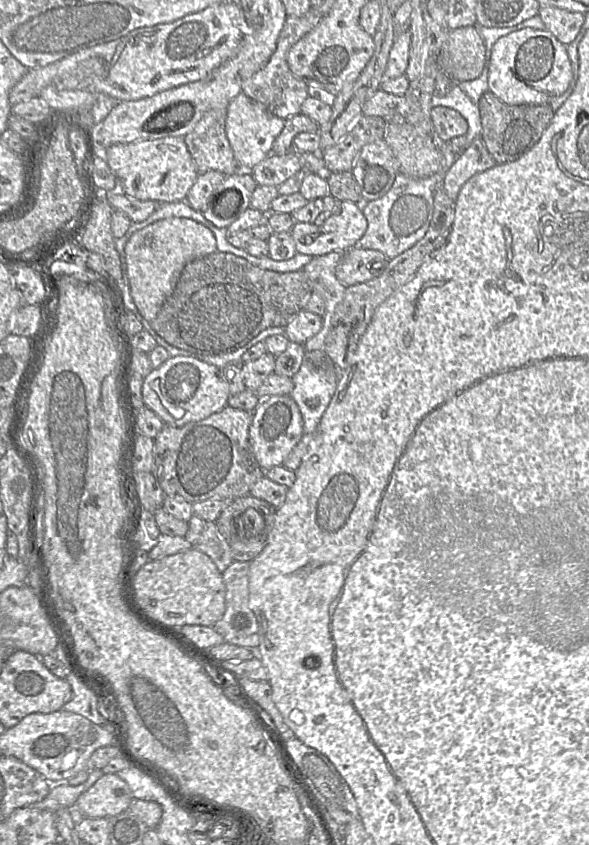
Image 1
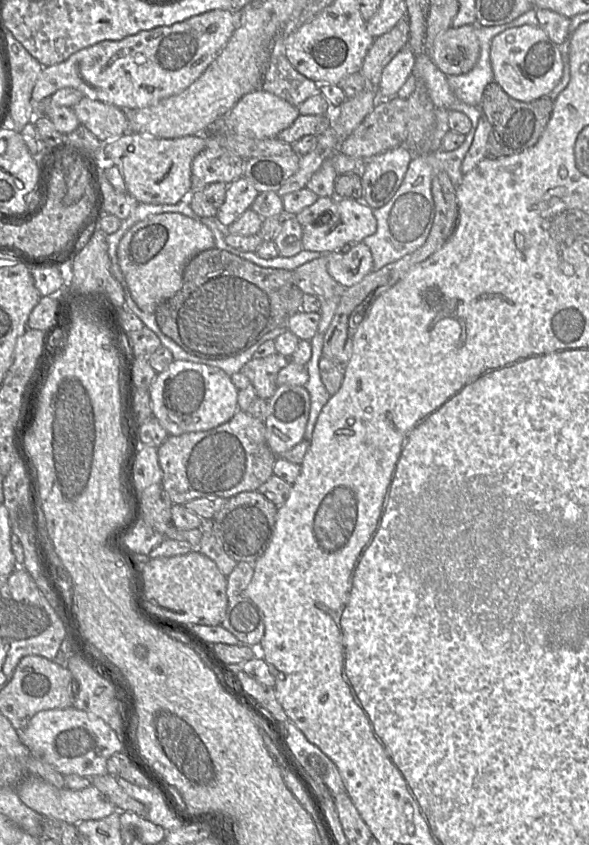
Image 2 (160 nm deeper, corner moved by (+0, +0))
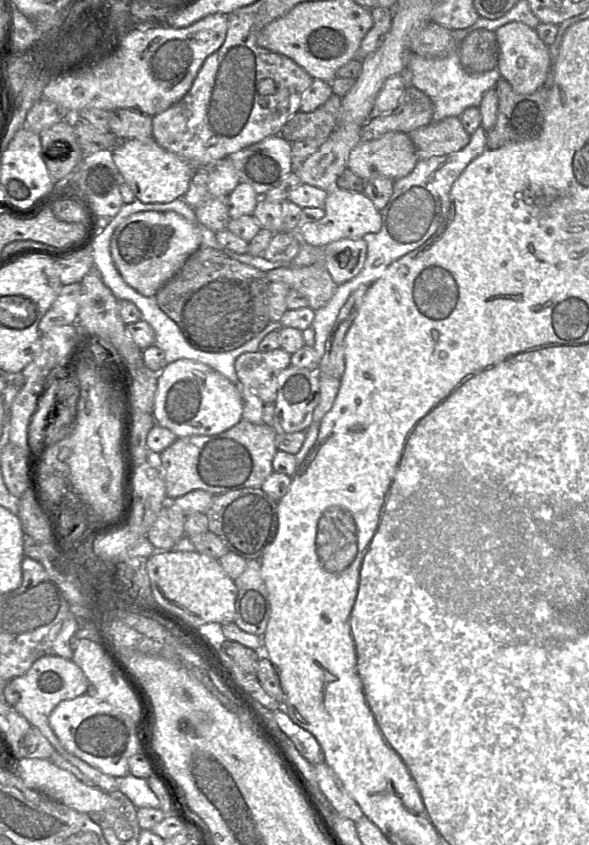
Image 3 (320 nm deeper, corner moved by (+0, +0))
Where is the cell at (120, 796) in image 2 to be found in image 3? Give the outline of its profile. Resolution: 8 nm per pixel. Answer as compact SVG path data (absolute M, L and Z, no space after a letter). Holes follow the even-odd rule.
M46 655L37 659L26 673L8 681L3 690L3 701L37 727L51 743L56 752L92 780L95 787L111 793L118 790L115 777L103 773L69 753L62 746L49 725L49 716L55 707L62 701L84 695L87 692L87 687L88 681L84 672L71 659L64 659L56 655Z

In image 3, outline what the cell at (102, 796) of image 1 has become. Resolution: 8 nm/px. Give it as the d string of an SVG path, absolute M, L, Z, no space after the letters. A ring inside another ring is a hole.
M24 758L19 760L15 772L32 789L85 814L100 811L108 806L109 794L95 786L87 786L72 773L59 768L50 759Z

